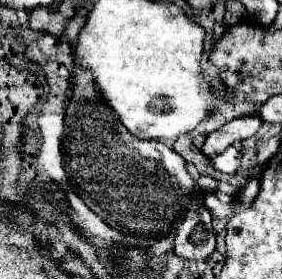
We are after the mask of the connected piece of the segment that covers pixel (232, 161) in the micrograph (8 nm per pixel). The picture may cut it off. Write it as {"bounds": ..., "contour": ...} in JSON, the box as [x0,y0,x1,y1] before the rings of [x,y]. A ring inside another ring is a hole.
{"bounds":[211,146,243,174],"contour":[[[229,146],[223,154],[211,158],[211,166],[217,168],[219,172],[225,172],[225,174],[235,174],[241,166],[241,156],[243,152],[237,150],[235,146]]]}

